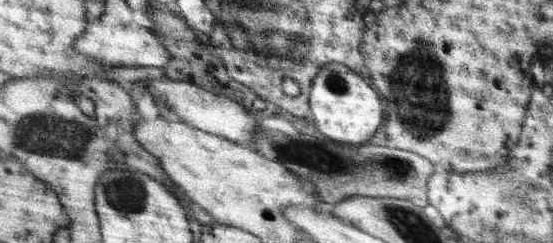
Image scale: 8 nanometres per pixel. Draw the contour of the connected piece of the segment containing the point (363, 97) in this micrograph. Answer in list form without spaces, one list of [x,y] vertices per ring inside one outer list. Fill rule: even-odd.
[[[328,63],[317,73],[311,84],[309,104],[313,128],[317,124],[319,134],[325,134],[333,140],[359,144],[369,140],[373,134],[379,134],[383,120],[382,101],[375,88],[359,73],[349,70],[339,63]]]

